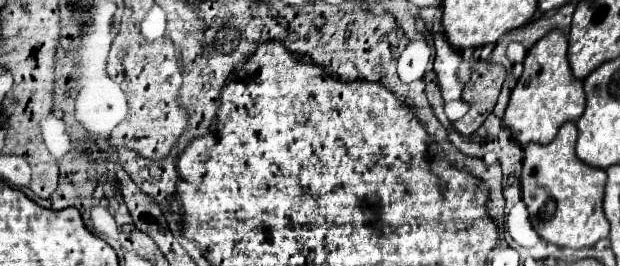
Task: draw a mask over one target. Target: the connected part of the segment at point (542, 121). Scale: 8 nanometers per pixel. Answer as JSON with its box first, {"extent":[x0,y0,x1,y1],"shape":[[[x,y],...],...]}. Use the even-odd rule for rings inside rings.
{"extent":[504,29,586,147],"shape":[[[562,29],[548,31],[524,59],[524,73],[512,89],[510,103],[504,115],[506,125],[512,131],[512,137],[524,147],[528,143],[548,143],[556,137],[558,129],[566,121],[578,121],[586,107],[584,85],[574,77],[568,57],[568,39]]]}

